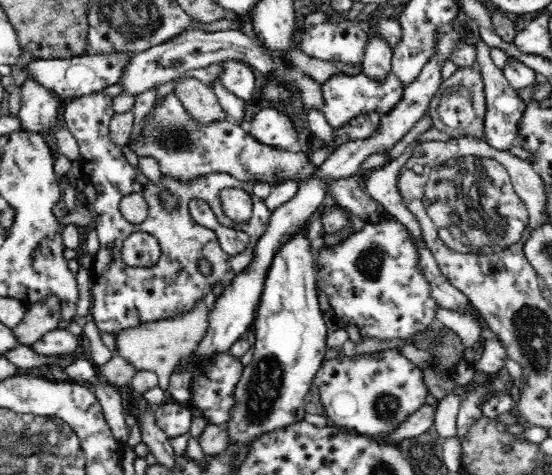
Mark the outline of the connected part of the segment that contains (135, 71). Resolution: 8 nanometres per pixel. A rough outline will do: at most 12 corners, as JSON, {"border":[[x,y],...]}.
{"border":[[192,29],[138,52],[122,80],[136,97],[229,60],[286,81],[321,112],[321,85],[240,30]]}

